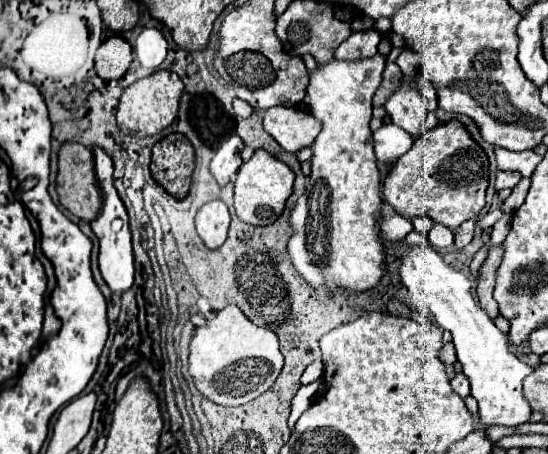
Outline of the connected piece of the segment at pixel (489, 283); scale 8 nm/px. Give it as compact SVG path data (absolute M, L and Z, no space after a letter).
M502 245L490 247L488 257L482 263L482 267L478 271L478 277L476 277L476 285L478 285L476 293L478 293L478 299L480 299L480 307L492 319L498 317L498 307L496 307L494 297L492 297L492 291L494 291L494 279L496 279L496 271L498 271L500 261L502 261Z

